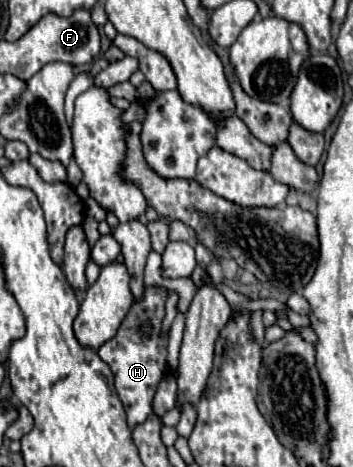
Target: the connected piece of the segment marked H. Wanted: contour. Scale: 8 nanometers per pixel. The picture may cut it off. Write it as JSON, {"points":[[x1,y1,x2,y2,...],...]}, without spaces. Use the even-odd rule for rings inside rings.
{"points":[[145,287,143,297,139,301,133,301,127,317,117,329,117,335,105,341,97,349,99,357,113,371,115,389,119,399,125,405,129,429,143,423,151,415,153,395,157,391,159,381,167,375,167,335,161,335,161,323,165,317,165,301,167,301,167,289],[143,325,147,325,151,331,143,331]]}

